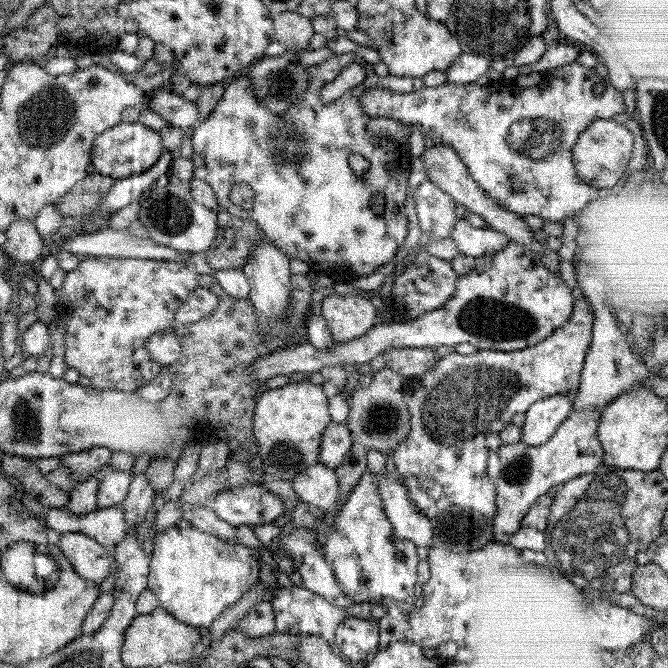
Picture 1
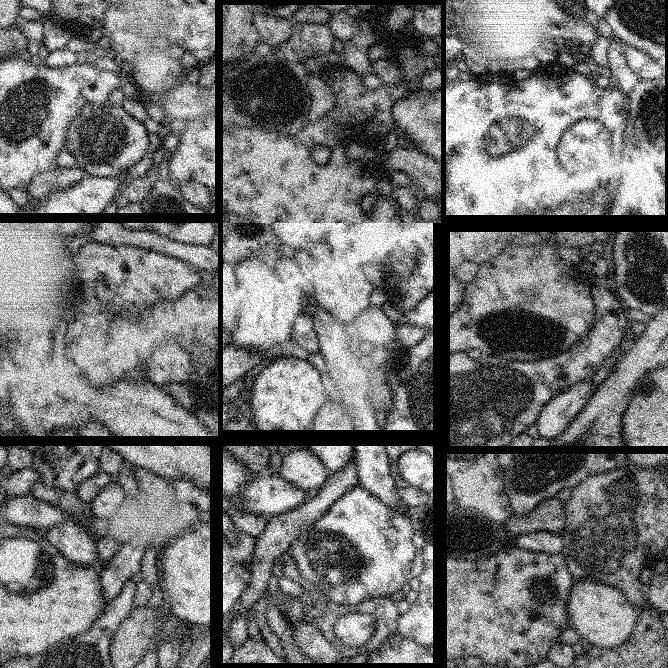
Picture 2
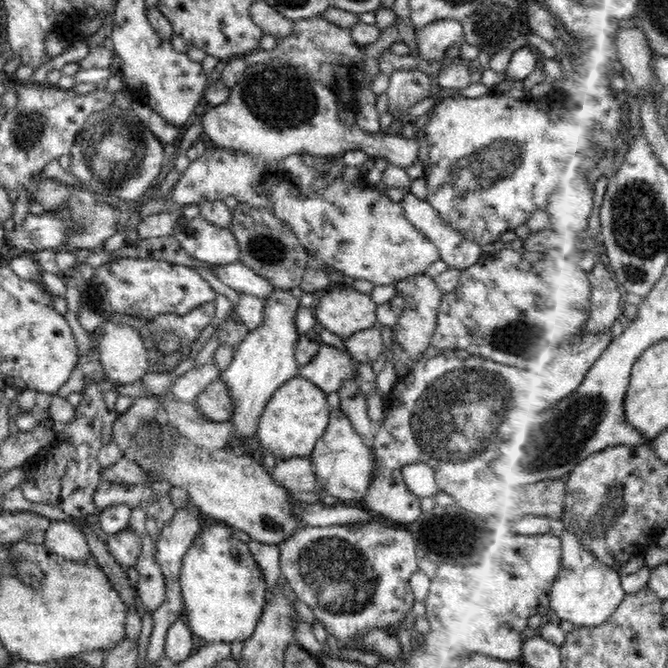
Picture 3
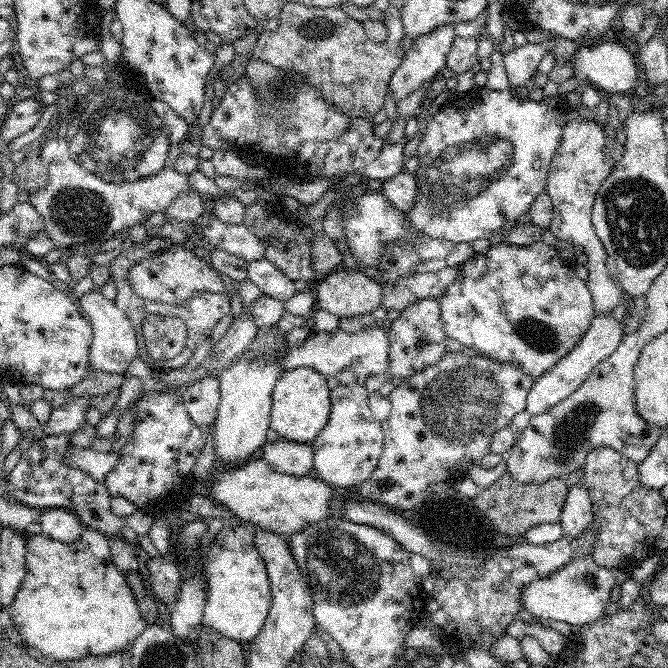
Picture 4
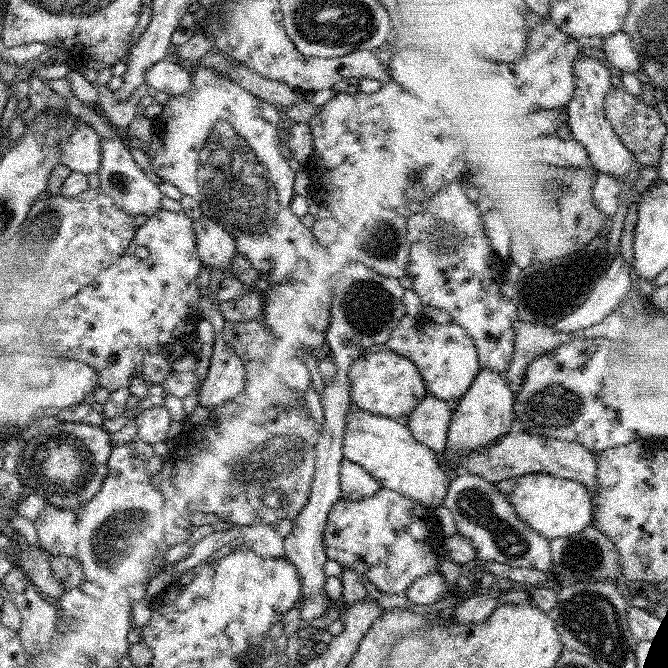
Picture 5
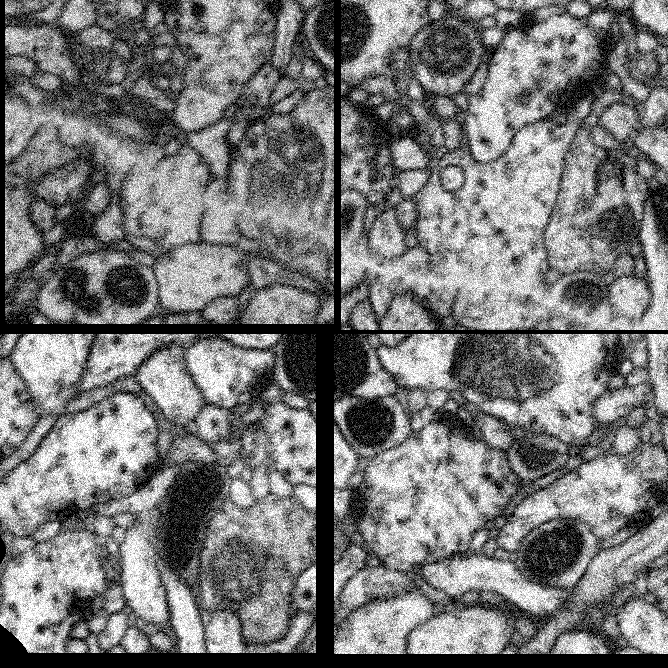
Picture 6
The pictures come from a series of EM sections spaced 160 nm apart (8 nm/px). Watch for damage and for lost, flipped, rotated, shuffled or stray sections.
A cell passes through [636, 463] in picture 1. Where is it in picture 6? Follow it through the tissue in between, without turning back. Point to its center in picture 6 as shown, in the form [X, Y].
[465, 642]

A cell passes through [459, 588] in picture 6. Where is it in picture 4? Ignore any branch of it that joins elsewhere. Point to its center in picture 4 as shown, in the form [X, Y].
[604, 335]

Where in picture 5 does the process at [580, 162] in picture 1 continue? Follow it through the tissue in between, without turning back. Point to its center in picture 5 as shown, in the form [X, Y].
[250, 32]

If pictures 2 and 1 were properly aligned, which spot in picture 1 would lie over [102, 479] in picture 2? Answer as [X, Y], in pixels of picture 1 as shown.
[108, 481]

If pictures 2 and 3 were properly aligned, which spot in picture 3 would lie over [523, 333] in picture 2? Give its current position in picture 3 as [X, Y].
[509, 335]

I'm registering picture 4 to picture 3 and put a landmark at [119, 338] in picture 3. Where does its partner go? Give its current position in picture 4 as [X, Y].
[121, 330]

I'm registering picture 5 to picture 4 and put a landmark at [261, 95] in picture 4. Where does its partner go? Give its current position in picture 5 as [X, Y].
[81, 319]

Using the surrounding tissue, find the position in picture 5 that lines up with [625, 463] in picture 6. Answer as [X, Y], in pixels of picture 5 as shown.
[221, 40]

